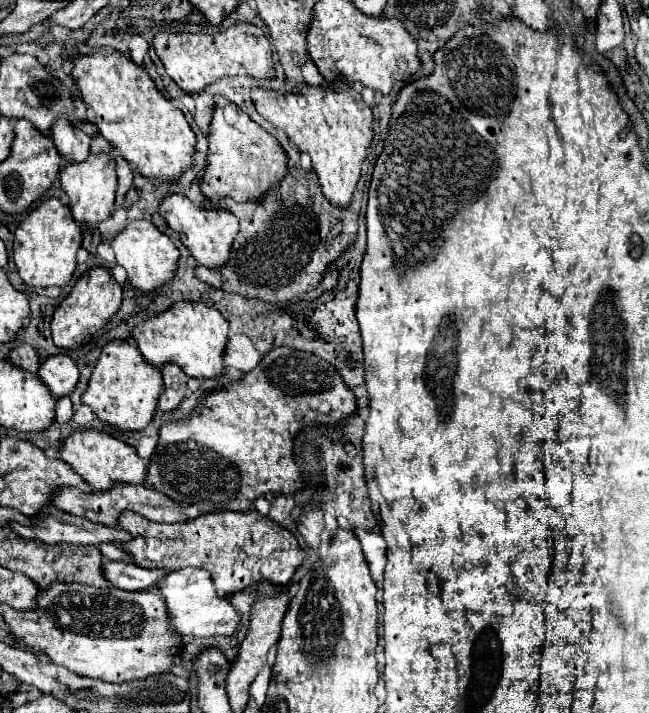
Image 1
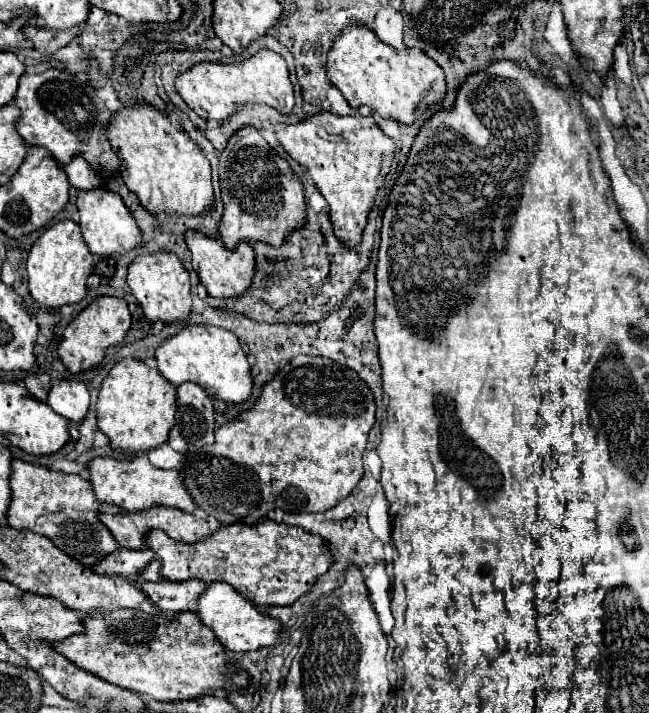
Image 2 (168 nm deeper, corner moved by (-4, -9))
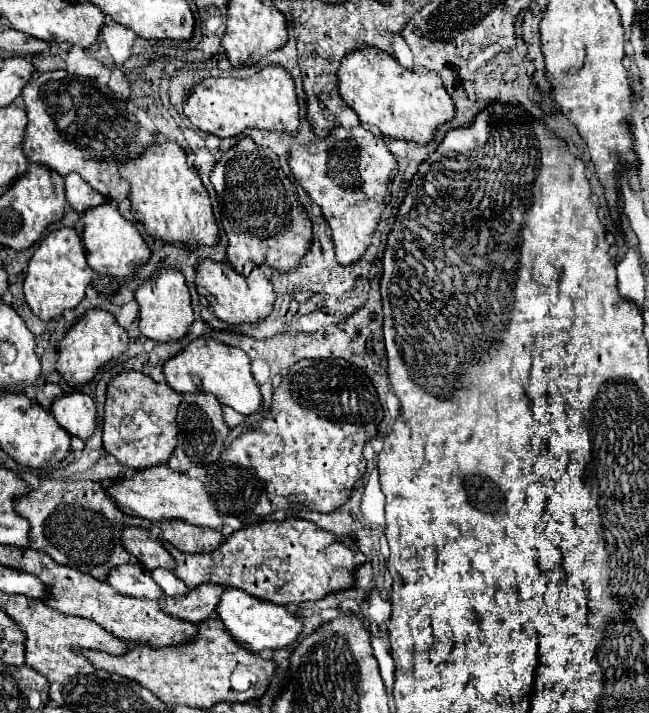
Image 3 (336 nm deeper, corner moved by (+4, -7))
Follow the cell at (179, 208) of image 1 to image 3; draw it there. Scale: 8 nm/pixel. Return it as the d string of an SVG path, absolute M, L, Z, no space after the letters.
M201 259L199 267L197 267L195 285L197 285L197 293L207 297L213 313L231 325L267 317L271 313L271 305L275 301L273 287L271 287L269 279L265 277L263 267L255 267L255 271L251 271L251 275L245 277L245 275L239 275L227 261L215 263L213 259Z

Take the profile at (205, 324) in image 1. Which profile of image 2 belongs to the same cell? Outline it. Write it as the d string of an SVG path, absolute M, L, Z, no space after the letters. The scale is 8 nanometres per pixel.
M187 325L185 329L179 331L179 335L165 339L163 345L157 347L155 359L157 369L171 385L181 385L187 381L199 383L207 389L207 393L211 393L213 399L221 399L229 405L245 403L251 397L253 389L251 365L239 339L227 329L211 325Z

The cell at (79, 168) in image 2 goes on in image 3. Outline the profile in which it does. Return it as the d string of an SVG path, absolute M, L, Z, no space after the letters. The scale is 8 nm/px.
M65 175L65 195L69 205L77 213L83 213L85 209L97 207L103 201L107 201L103 199L103 195L99 195L99 191L95 191L89 183L85 183L81 175Z

